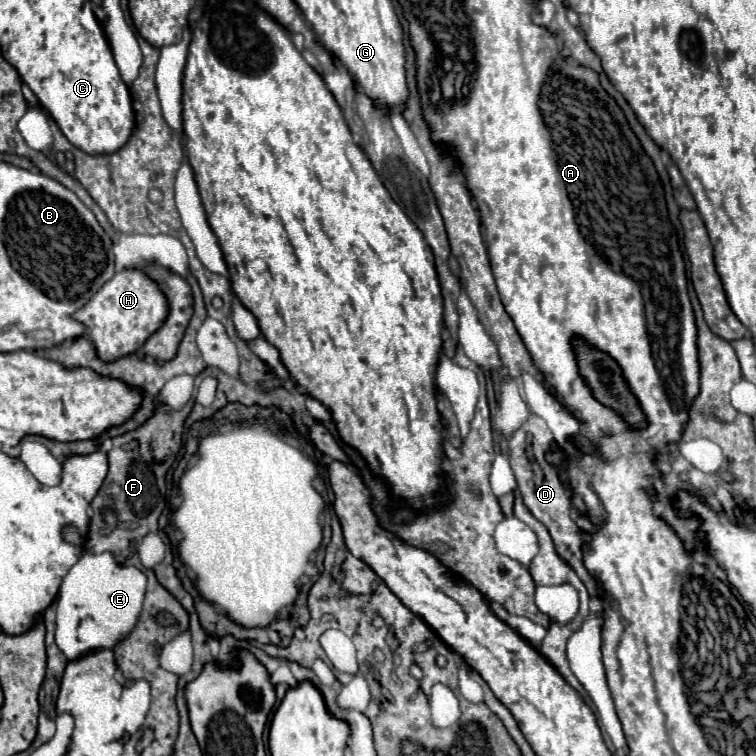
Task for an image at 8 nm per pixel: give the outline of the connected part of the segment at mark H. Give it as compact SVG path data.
M124 269L116 273L102 289L72 317L86 325L84 337L94 345L100 361L112 363L126 355L136 353L144 341L164 323L168 315L168 303L158 285L148 279L142 271Z

